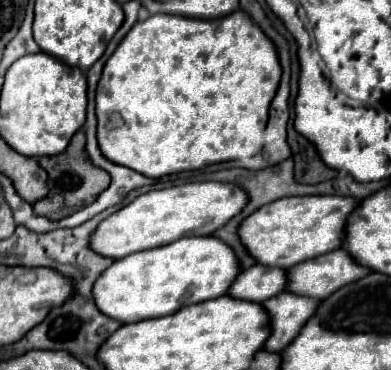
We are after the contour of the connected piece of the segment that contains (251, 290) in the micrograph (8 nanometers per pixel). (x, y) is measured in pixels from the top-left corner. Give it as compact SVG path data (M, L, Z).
M253 265L251 269L245 269L239 279L235 279L235 287L231 287L229 295L237 299L257 301L263 303L277 293L283 293L287 289L287 271L281 267L265 267L265 265Z

